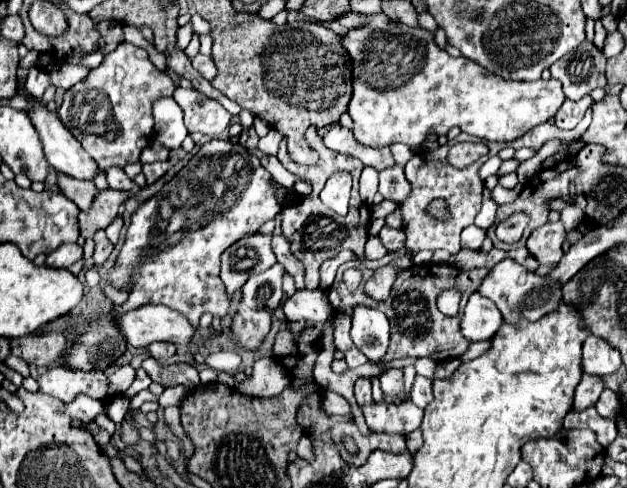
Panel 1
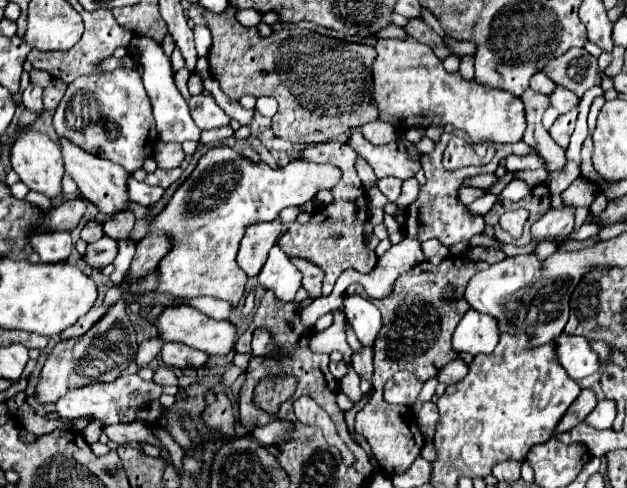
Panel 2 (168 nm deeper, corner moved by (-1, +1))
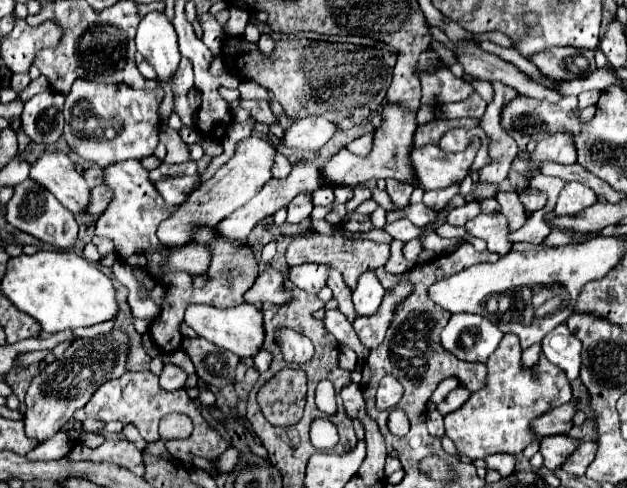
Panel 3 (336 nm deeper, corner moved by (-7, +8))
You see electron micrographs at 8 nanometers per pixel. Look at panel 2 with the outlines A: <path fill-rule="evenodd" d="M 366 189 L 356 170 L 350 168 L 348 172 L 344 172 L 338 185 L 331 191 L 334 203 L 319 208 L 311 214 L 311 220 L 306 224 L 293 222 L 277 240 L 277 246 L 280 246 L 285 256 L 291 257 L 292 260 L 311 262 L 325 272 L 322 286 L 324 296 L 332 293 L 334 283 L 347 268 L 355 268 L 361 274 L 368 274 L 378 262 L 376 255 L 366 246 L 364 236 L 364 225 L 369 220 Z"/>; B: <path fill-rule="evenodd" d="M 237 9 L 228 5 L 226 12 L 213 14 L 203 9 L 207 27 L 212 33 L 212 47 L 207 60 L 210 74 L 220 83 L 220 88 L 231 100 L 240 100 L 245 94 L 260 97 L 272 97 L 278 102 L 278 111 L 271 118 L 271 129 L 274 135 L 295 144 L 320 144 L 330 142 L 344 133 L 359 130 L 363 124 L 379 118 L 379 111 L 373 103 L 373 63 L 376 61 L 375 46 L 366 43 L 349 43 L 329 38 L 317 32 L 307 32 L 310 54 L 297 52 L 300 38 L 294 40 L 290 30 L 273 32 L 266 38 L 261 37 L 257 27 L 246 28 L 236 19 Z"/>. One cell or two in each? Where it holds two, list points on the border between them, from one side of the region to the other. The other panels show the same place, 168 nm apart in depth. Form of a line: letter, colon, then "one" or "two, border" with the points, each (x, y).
A: one
B: one

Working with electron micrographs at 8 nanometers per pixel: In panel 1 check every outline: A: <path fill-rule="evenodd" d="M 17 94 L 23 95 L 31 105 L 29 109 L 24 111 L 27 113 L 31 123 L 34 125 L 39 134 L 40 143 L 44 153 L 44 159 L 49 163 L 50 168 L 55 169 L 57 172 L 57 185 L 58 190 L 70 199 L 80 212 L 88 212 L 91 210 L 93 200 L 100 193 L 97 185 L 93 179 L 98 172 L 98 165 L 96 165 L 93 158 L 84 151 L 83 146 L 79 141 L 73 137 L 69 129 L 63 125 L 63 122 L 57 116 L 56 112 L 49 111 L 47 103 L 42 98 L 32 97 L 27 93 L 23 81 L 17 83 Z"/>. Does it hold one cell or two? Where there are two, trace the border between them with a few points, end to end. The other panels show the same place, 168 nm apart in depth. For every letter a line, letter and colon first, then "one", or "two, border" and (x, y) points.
A: two, border (56, 171), (59, 170), (76, 178), (92, 180)

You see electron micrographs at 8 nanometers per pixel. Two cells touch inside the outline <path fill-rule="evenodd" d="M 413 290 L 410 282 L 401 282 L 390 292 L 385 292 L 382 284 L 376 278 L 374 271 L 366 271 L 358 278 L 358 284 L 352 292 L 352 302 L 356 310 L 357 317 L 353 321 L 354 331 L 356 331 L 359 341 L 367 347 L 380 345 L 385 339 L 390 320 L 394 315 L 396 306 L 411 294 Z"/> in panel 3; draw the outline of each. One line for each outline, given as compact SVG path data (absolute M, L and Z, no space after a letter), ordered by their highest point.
M366 271L358 278L358 284L352 292L352 302L357 316L371 317L377 313L386 294L374 271Z
M401 282L387 292L377 313L371 317L357 316L353 321L354 331L356 331L359 341L367 347L380 345L385 339L390 320L394 315L396 306L411 294L413 290L410 282Z

